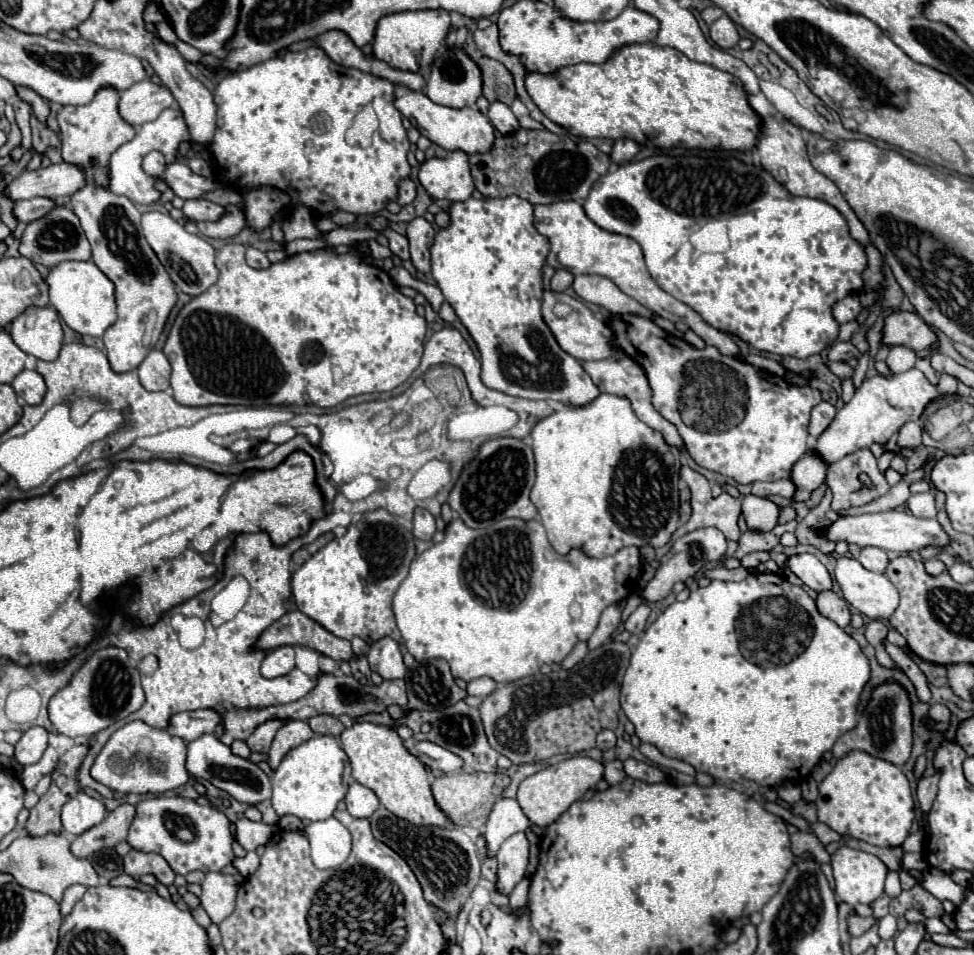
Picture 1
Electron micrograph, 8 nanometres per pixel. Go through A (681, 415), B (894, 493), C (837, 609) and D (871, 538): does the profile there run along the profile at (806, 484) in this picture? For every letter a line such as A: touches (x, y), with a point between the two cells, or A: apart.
A: touches (796, 462)
B: apart
C: apart
D: apart

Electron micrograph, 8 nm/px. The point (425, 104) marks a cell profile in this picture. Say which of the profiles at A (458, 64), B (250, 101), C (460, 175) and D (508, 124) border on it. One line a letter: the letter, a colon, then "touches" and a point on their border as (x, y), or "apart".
A: touches (446, 105)
B: touches (396, 107)
C: touches (459, 149)
D: touches (490, 121)

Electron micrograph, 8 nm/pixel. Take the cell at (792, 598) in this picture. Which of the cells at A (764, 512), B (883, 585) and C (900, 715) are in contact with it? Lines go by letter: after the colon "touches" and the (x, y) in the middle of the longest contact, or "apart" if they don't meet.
A: apart
B: apart
C: touches (845, 733)

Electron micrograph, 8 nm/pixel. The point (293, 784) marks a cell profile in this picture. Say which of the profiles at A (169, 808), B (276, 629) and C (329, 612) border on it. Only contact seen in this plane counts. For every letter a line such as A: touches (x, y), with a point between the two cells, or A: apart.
A: apart
B: apart
C: apart

